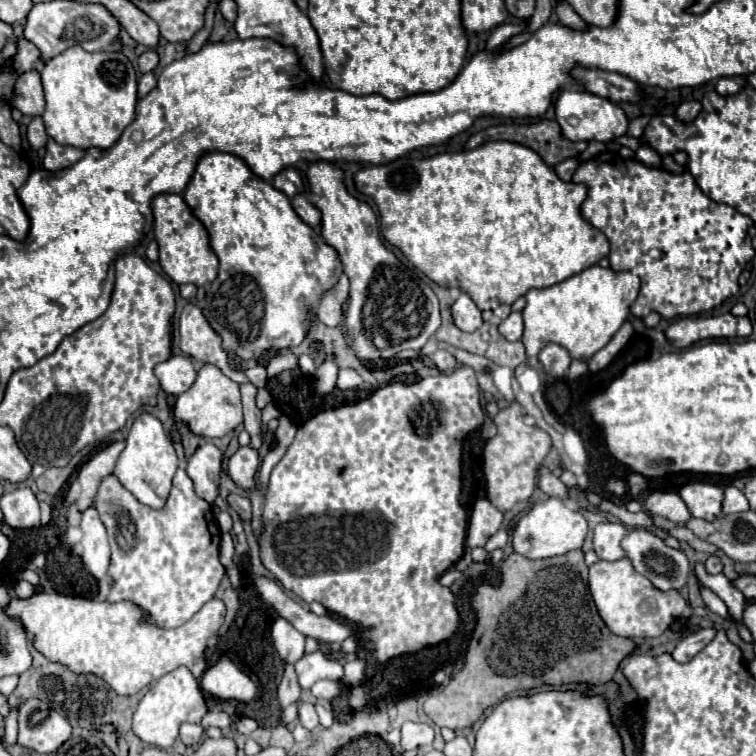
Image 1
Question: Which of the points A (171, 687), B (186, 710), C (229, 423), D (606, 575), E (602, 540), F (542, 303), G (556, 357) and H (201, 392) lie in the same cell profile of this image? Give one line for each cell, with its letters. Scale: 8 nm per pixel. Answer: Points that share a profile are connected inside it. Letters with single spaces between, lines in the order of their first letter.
A B
C H
D
E
F
G

